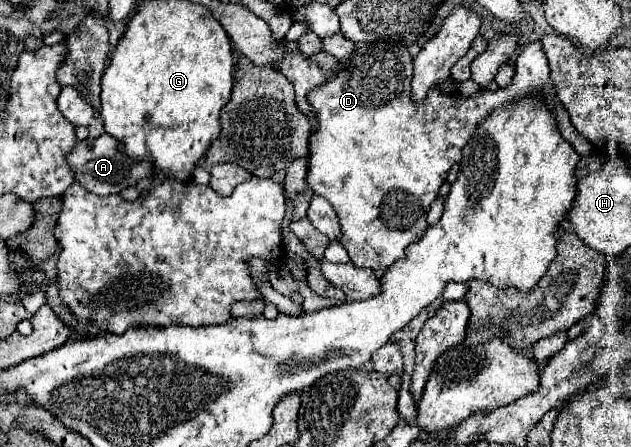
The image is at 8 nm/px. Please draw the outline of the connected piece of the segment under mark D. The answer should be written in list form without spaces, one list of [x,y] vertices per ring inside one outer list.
[[[391,39],[361,45],[359,51],[349,59],[345,69],[341,69],[327,85],[313,89],[307,99],[311,107],[319,115],[319,129],[309,139],[309,173],[307,183],[313,193],[325,197],[341,223],[341,245],[347,249],[353,265],[369,267],[375,271],[377,277],[383,277],[387,267],[403,257],[403,249],[411,243],[417,243],[425,229],[427,229],[427,211],[431,203],[439,195],[439,187],[447,179],[447,171],[453,163],[461,161],[463,147],[469,143],[477,123],[481,123],[487,115],[501,109],[503,105],[509,107],[513,101],[523,97],[541,97],[551,105],[555,115],[555,123],[561,135],[573,145],[573,149],[587,157],[593,151],[593,145],[579,135],[573,127],[569,113],[559,103],[555,87],[549,79],[549,65],[541,43],[535,41],[527,45],[515,63],[515,75],[509,87],[497,89],[495,93],[479,91],[479,99],[461,97],[461,95],[443,95],[439,89],[431,89],[423,105],[413,105],[409,99],[411,95],[411,73],[413,73],[413,57],[409,47],[403,43],[391,43]]]

